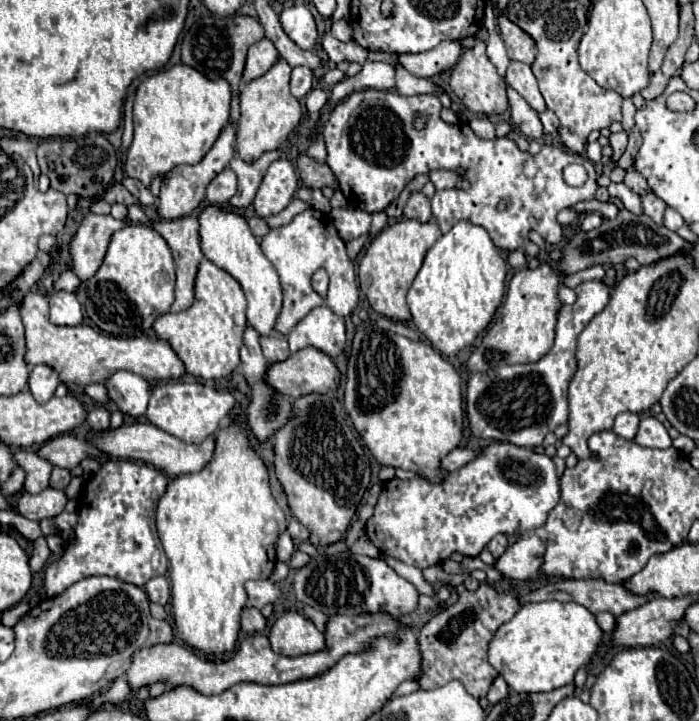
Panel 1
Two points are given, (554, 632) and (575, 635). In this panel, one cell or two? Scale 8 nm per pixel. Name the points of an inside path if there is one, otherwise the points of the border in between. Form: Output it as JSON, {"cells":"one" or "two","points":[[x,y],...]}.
{"cells":"one","points":[[564,623]]}

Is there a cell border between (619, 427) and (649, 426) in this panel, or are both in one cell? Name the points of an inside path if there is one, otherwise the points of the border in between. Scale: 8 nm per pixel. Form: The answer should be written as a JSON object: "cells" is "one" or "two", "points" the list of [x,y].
{"cells":"two","points":[[634,441],[634,437],[637,433],[641,416]]}

